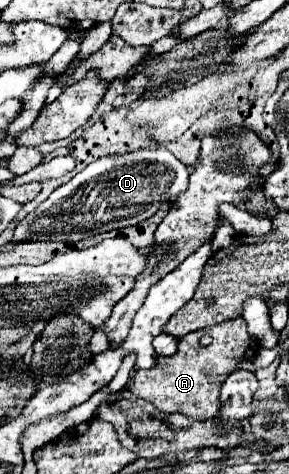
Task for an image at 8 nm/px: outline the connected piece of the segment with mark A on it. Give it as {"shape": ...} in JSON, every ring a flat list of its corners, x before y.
{"shape":[[244,318,220,322,180,338,178,352,174,356,162,356,154,368,136,372,128,388,166,412,180,412,200,420,214,418,220,410,220,388,224,380,238,368,238,362,254,358,256,350,258,342,248,334]]}

